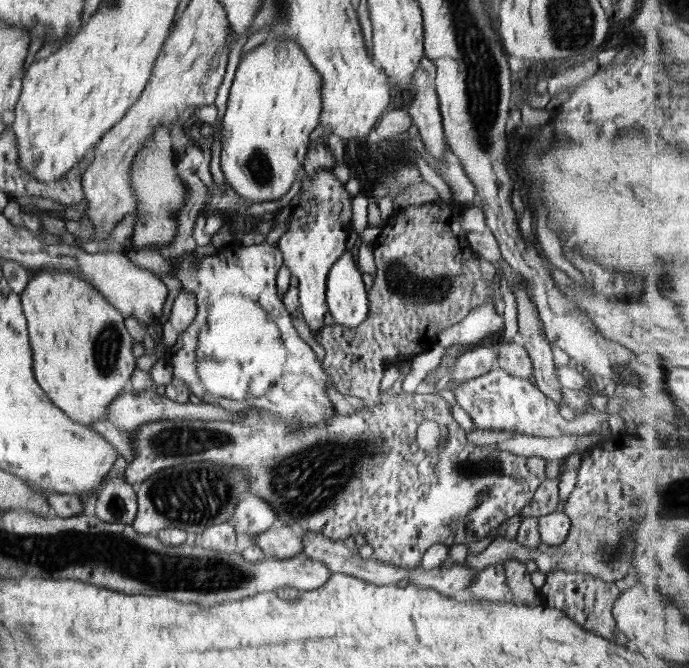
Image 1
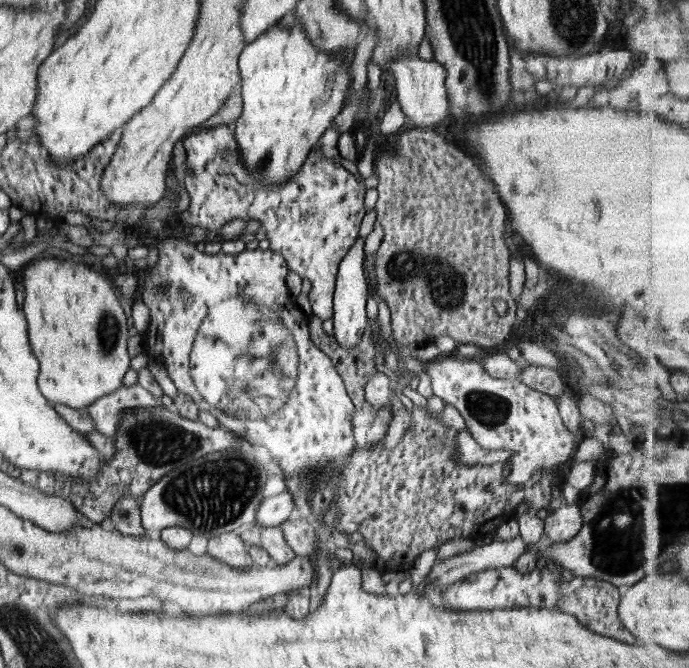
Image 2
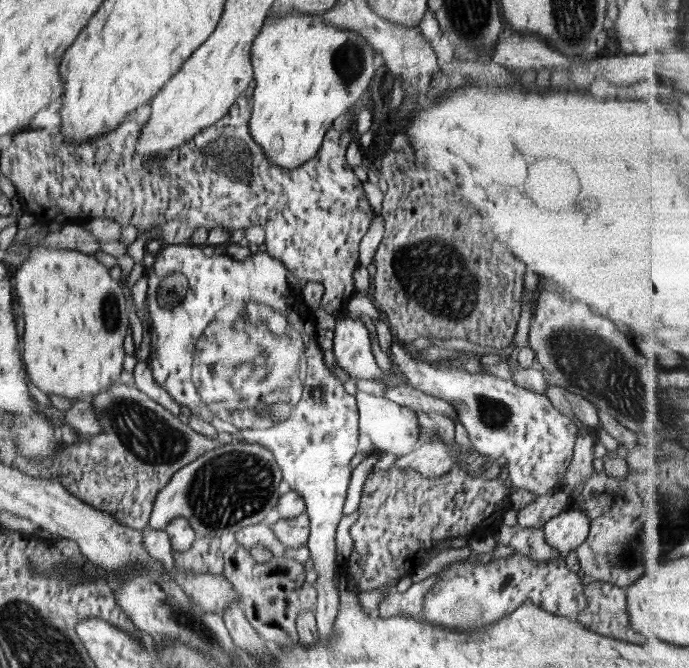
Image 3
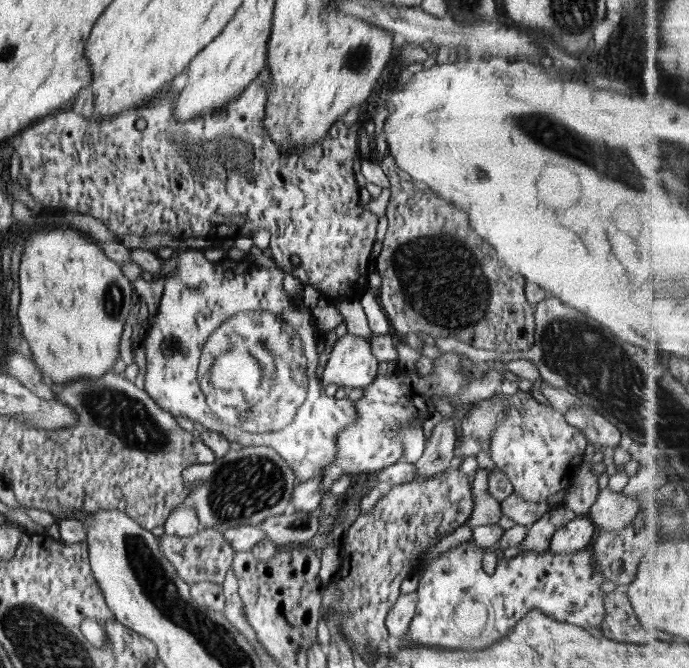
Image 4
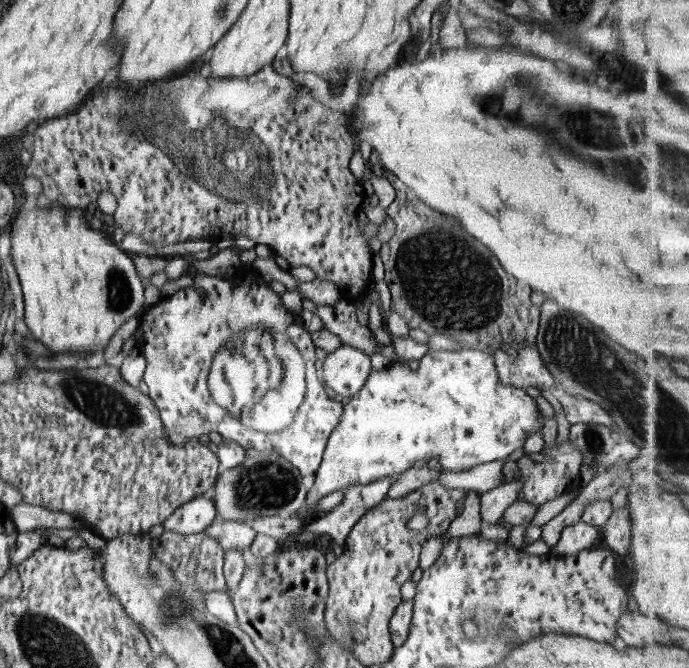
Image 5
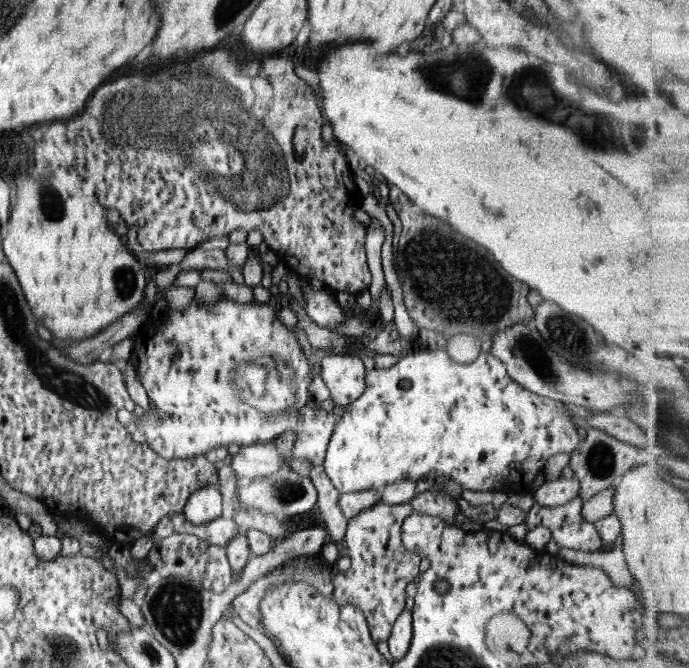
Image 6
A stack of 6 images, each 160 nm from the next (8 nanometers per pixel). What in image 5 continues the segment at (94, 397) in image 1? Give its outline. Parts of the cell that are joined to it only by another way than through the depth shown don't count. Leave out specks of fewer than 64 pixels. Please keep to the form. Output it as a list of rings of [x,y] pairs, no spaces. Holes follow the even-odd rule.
[[[53,201],[50,208],[21,209],[11,226],[11,259],[24,290],[26,324],[30,332],[56,353],[76,353],[89,358],[106,348],[110,338],[132,316],[144,315],[144,288],[136,273],[132,257],[116,245],[105,232],[92,229],[82,208],[69,207]]]

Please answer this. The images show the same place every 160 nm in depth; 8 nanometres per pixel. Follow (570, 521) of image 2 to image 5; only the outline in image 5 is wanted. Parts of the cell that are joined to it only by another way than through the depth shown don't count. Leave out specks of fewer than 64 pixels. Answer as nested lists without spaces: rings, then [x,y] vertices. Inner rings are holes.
[[[580,520],[562,530],[558,543],[550,547],[550,554],[555,556],[580,554],[582,551],[592,549],[596,540],[598,540],[597,527]]]

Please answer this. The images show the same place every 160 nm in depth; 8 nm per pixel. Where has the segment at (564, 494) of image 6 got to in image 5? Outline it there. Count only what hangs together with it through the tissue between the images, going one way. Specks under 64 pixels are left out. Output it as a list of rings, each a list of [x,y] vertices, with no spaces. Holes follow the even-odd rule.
[[[547,437],[547,443],[544,444],[540,454],[550,454],[551,457],[555,458],[555,461],[541,463],[532,461],[523,454],[514,457],[519,467],[519,481],[524,484],[524,487],[522,487],[524,498],[537,507],[544,504],[544,502],[548,502],[548,500],[554,500],[562,496],[566,491],[572,491],[581,486],[580,466],[582,466],[582,454],[570,443],[570,438],[561,446],[554,439],[557,438]]]

